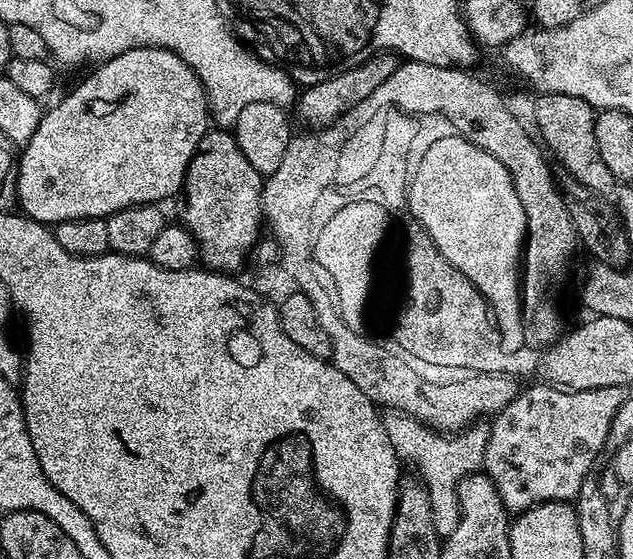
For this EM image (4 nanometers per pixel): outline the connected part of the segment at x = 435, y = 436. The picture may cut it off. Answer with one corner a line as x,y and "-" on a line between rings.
388,408
382,413
385,434
389,434
389,442
393,442
393,450
404,465
412,464
419,471
423,484
427,487
425,498
433,510
433,526
440,537
446,538
457,530
459,521
459,498
457,486
461,478
471,472
478,472
485,462
487,449
488,425
476,422
454,434
441,432
423,424
409,414
399,412
396,408

